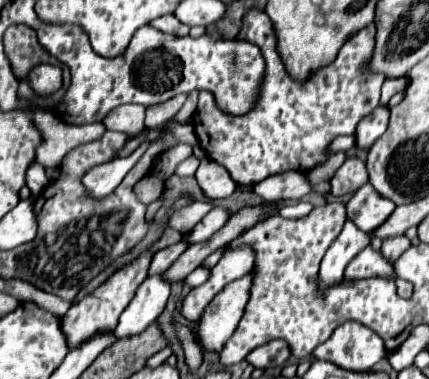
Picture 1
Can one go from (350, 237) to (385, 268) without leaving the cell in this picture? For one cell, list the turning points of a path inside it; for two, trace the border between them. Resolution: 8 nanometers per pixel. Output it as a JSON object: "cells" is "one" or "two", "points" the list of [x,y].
{"cells":"two","points":[[344,280],[346,266],[352,261],[354,256],[365,250],[367,245],[370,245]]}

